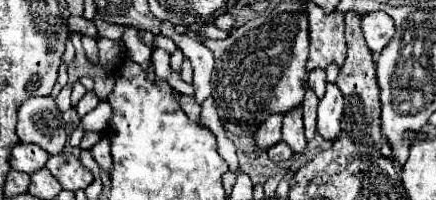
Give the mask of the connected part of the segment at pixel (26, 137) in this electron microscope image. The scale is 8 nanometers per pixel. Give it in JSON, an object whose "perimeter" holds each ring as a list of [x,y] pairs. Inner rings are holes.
{"perimeter":[[[51,96],[21,104],[17,136],[23,144],[37,144],[49,154],[63,152],[67,144],[67,122]]]}

